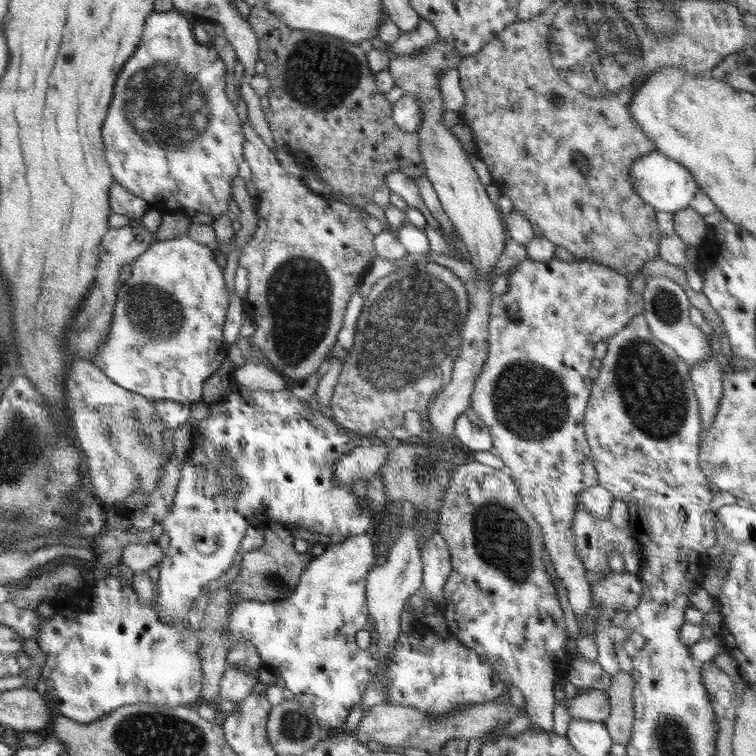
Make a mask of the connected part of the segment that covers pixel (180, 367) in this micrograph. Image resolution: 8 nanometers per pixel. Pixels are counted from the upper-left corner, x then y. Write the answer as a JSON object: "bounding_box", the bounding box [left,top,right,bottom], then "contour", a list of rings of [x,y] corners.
{"bounding_box":[93,236,229,405],"contour":[[[184,236],[154,242],[132,265],[130,278],[115,289],[114,315],[93,364],[114,384],[153,402],[168,399],[190,405],[202,400],[204,382],[216,373],[229,349],[223,337],[229,293],[213,252]]]}

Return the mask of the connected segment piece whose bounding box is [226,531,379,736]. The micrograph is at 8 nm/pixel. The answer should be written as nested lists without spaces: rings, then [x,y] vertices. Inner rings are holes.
[[[373,531],[346,537],[342,543],[326,546],[323,554],[313,556],[304,569],[300,582],[286,599],[260,602],[240,600],[232,606],[228,618],[228,641],[230,648],[238,641],[248,641],[254,645],[262,662],[273,666],[284,680],[285,687],[292,691],[295,699],[316,716],[325,734],[334,736],[336,729],[344,728],[350,711],[360,703],[370,678],[376,675],[379,664],[378,632],[374,624],[368,622],[369,612],[366,600],[366,576],[376,564],[374,554],[376,538]],[[358,630],[368,630],[370,647],[362,649],[356,644]]]

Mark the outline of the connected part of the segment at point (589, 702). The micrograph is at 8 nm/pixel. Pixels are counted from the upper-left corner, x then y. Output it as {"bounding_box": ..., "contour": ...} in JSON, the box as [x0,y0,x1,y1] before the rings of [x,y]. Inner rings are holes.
{"bounding_box":[566,689,611,722],"contour":[[[584,689],[573,698],[566,697],[566,704],[573,718],[604,722],[609,718],[611,705],[605,691]]]}

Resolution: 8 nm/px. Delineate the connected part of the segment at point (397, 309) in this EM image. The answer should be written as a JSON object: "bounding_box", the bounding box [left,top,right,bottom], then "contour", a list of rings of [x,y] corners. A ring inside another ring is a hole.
{"bounding_box":[330,260,470,439],"contour":[[[402,260],[397,263],[397,266],[399,271],[390,272],[390,274],[385,278],[380,278],[378,282],[372,286],[370,294],[366,296],[363,310],[361,311],[360,318],[358,318],[358,322],[356,323],[354,343],[352,343],[352,347],[348,350],[348,355],[344,358],[344,365],[340,372],[338,383],[334,387],[332,398],[330,399],[332,419],[342,425],[344,430],[349,431],[354,436],[365,435],[372,439],[374,432],[376,432],[376,429],[380,428],[380,426],[382,426],[382,428],[387,428],[390,431],[398,426],[402,426],[404,414],[408,411],[425,414],[428,407],[439,396],[442,386],[444,386],[444,382],[442,382],[440,363],[444,358],[449,356],[452,350],[458,349],[461,344],[460,330],[462,330],[466,314],[469,312],[470,301],[464,283],[461,282],[460,278],[448,268],[439,266],[432,261],[411,263]]]}

